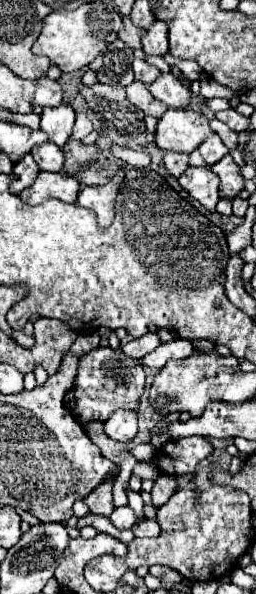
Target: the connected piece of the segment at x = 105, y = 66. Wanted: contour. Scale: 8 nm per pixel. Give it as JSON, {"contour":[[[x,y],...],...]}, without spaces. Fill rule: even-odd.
{"contour":[[[117,39],[105,49],[105,53],[101,53],[101,57],[97,57],[89,65],[89,69],[95,71],[99,83],[125,87],[135,81],[131,61],[133,61],[133,49],[127,47],[121,39]]]}

